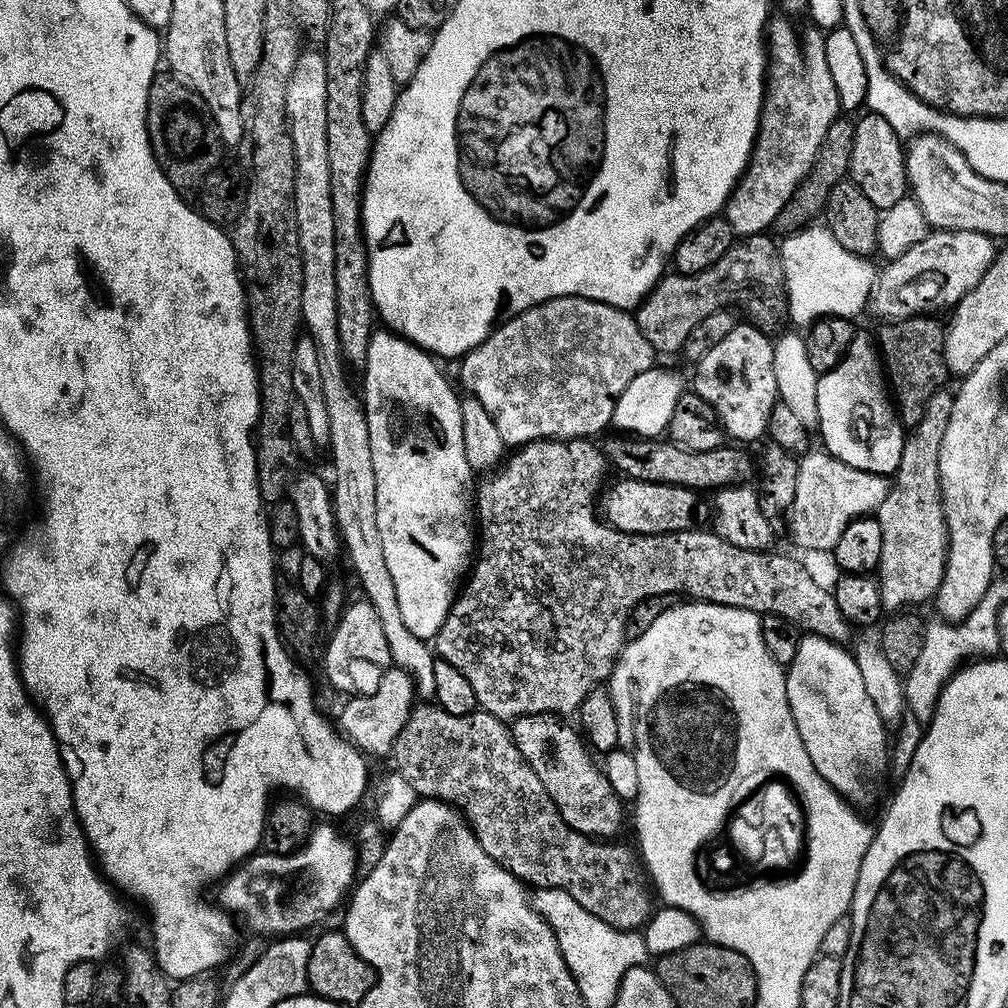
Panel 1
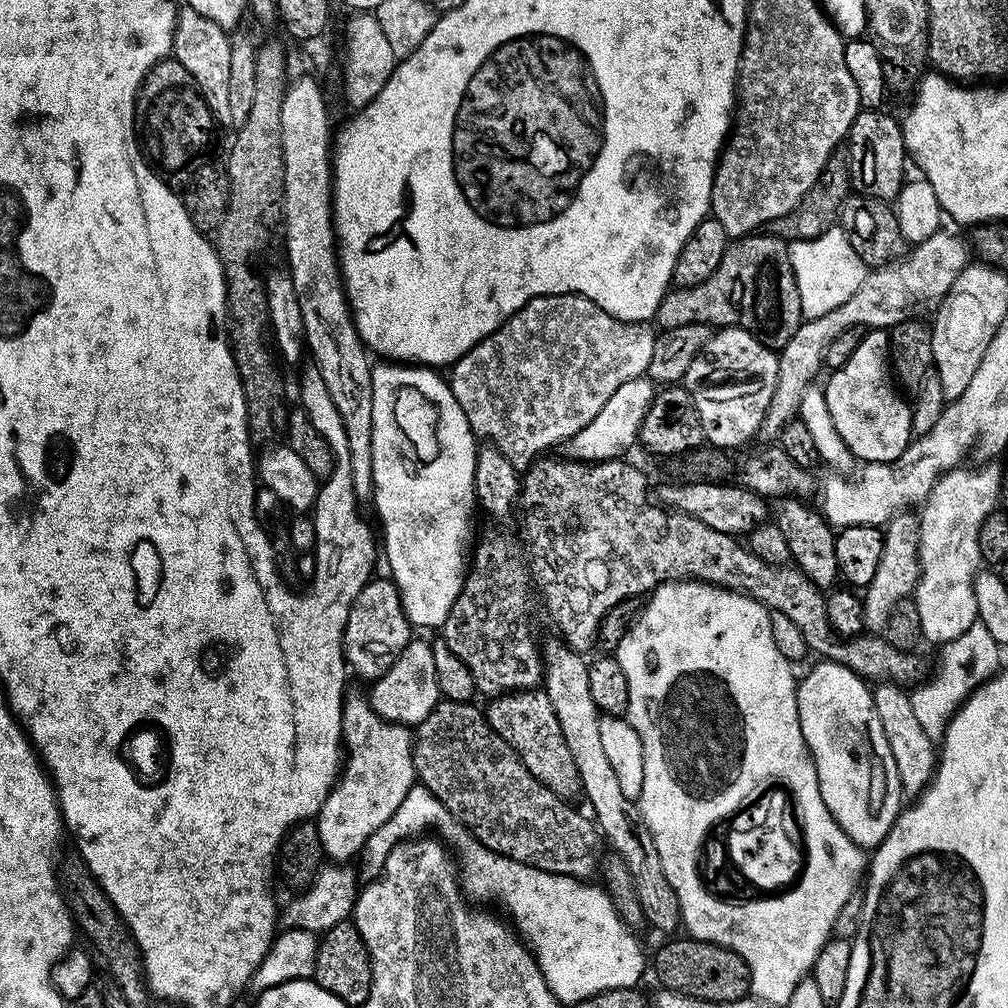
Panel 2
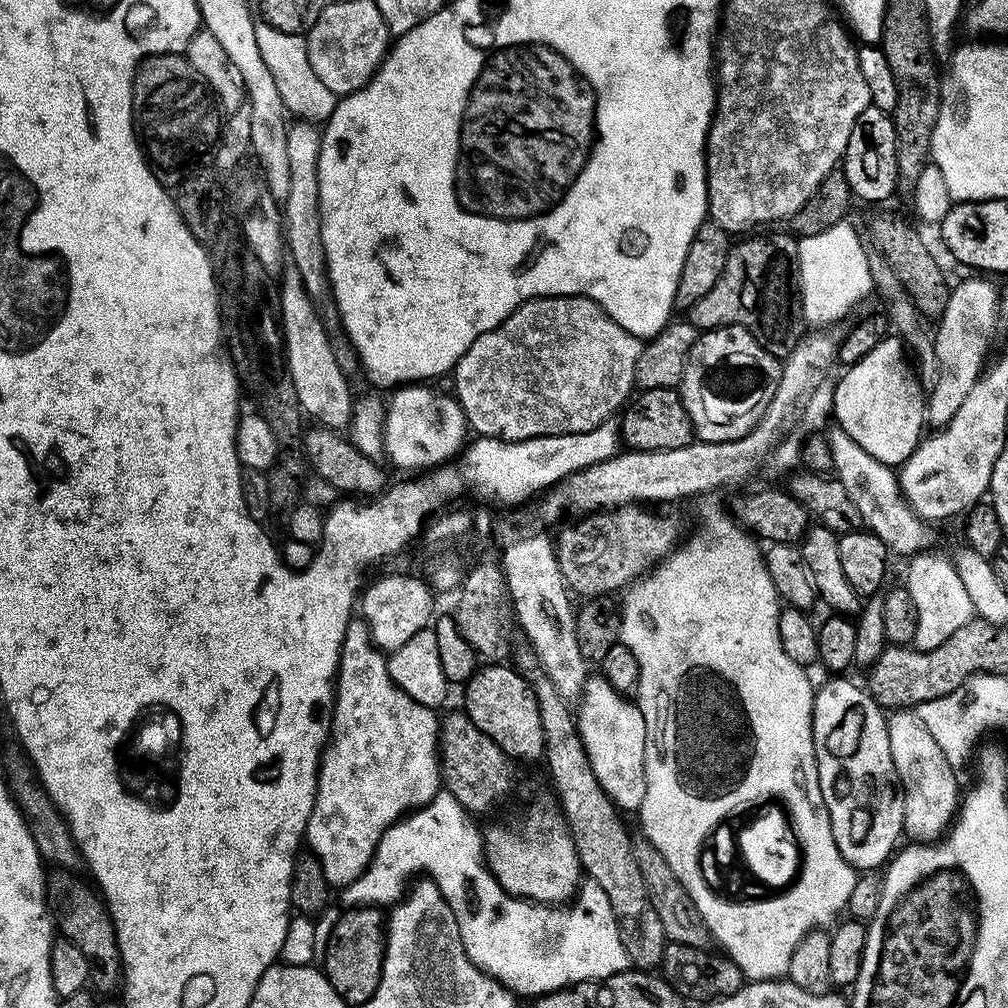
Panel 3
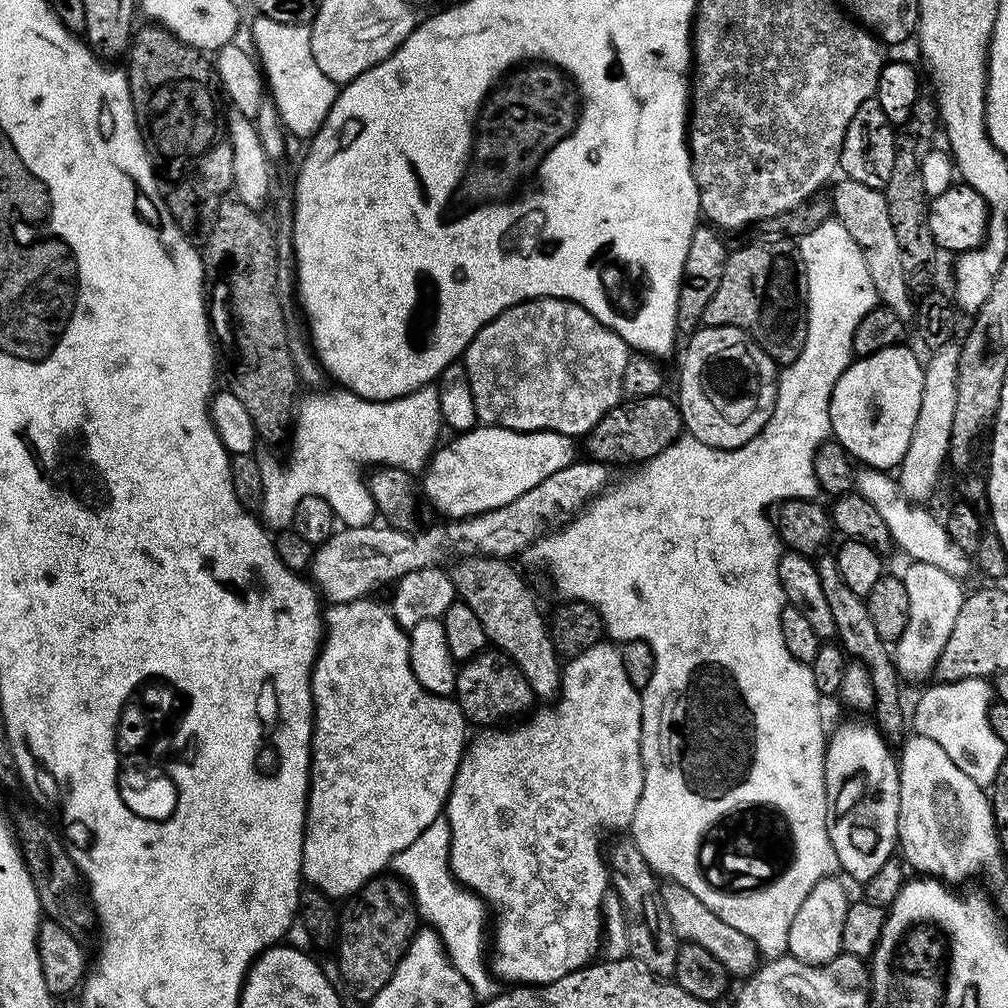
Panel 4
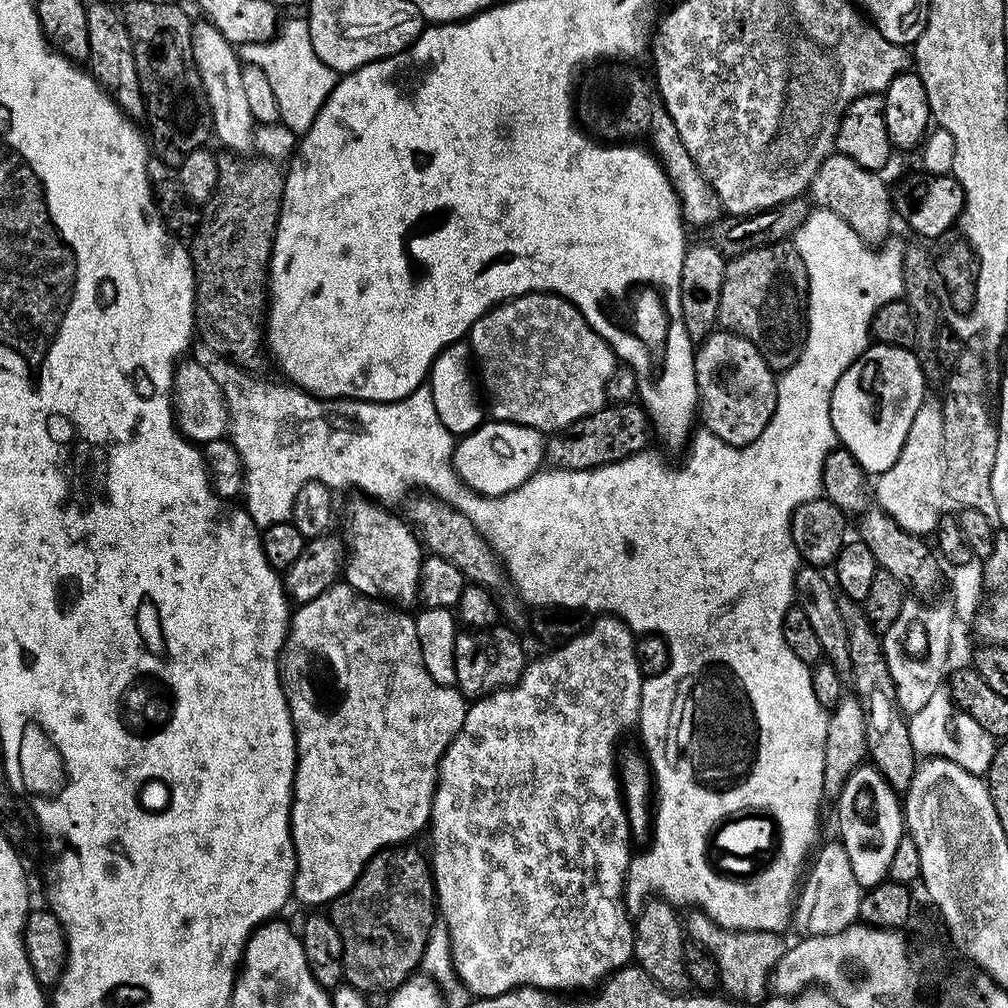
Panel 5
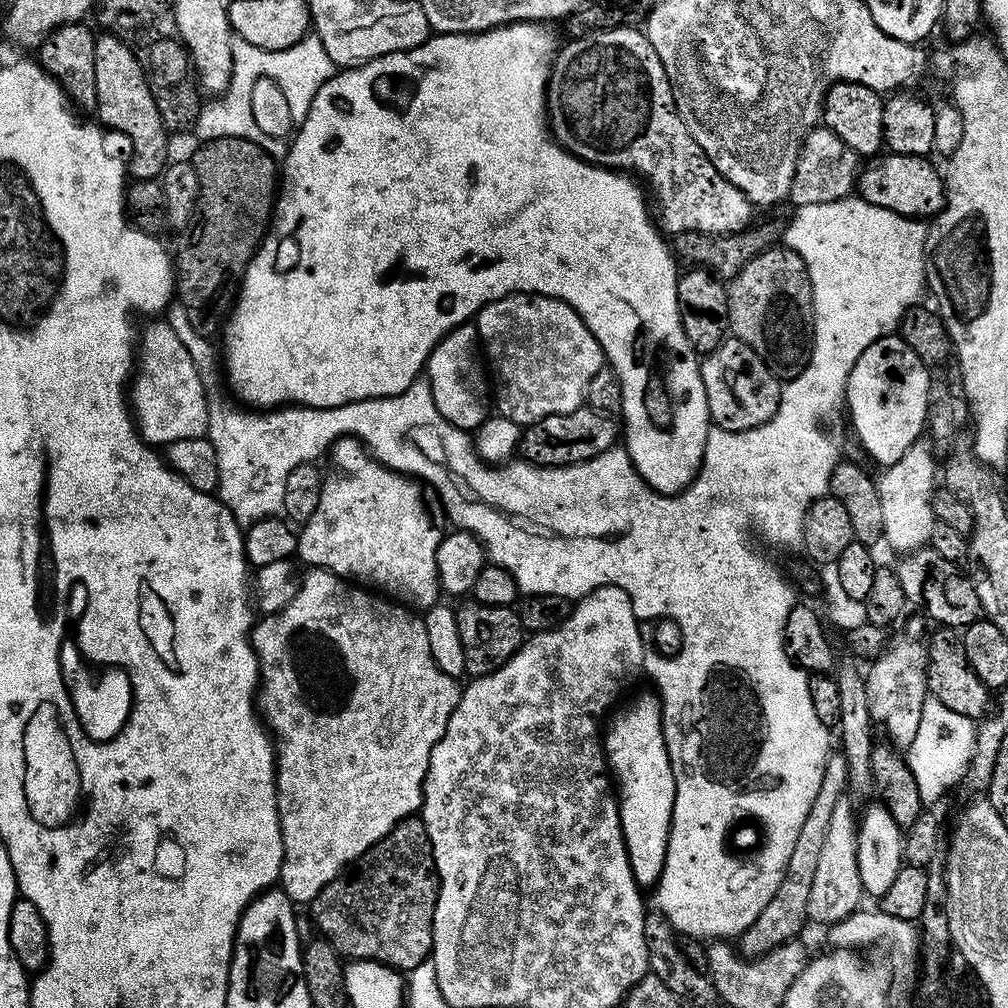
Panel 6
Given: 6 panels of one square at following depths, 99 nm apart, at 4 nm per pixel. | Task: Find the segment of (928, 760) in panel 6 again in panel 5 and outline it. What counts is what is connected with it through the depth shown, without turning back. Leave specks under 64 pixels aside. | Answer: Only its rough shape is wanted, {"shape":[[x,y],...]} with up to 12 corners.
{"shape":[[947,687],[911,713],[910,742],[987,773],[997,741]]}

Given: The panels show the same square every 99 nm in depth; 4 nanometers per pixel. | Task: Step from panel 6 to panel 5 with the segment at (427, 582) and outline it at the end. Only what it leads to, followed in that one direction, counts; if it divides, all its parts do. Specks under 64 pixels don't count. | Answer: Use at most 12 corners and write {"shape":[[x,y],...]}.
{"shape":[[372,498],[344,512],[343,579],[401,610],[426,552],[403,515]]}

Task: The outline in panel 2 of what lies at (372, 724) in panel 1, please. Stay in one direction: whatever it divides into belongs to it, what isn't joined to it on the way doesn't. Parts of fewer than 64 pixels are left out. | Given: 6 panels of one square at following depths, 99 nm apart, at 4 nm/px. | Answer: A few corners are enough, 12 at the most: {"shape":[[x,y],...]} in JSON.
{"shape":[[409,640],[375,677],[370,703],[419,726],[442,699],[434,650]]}

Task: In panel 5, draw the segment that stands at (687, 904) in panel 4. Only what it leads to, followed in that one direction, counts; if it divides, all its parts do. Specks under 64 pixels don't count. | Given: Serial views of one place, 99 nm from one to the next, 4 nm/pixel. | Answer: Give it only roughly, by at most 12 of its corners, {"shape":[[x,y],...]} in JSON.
{"shape":[[702,910],[686,936],[714,958],[719,987],[759,1005],[786,941],[722,928]]}

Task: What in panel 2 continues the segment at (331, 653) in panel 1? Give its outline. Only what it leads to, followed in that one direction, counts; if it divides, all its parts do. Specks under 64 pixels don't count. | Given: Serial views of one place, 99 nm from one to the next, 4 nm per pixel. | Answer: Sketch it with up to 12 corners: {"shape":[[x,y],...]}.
{"shape":[[373,578],[348,608],[344,655],[382,675],[413,639],[391,579]]}

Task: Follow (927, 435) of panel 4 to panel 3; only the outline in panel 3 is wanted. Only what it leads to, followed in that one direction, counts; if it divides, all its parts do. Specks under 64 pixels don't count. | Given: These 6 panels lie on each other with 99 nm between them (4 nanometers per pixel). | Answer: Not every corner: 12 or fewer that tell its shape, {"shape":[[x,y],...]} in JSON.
{"shape":[[964,280],[934,332],[926,420],[943,426],[986,367],[998,288]]}

